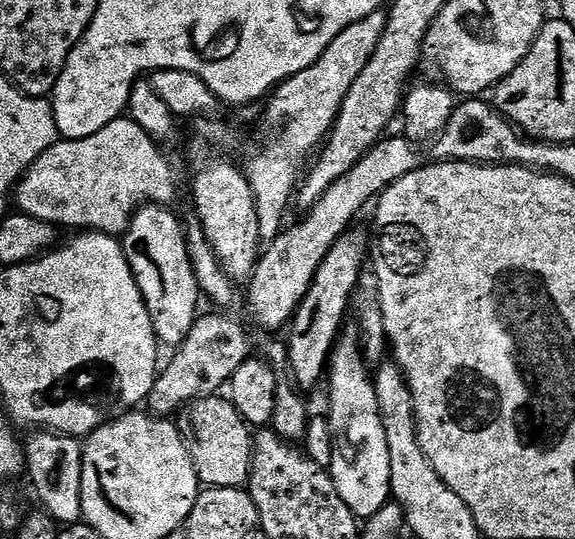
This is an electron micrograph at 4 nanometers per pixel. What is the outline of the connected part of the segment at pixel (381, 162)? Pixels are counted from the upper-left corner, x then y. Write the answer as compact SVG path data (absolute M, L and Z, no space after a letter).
M386 137L380 139L366 155L351 169L351 173L345 173L323 197L319 197L317 204L304 216L302 223L286 226L276 239L272 240L264 248L263 254L257 261L257 268L253 271L253 278L248 280L249 287L249 307L253 310L253 315L269 331L277 331L286 326L296 315L303 297L307 297L307 289L315 281L315 273L319 273L319 265L323 265L323 257L331 253L331 245L339 241L339 237L344 231L350 230L354 226L353 218L364 209L365 206L372 204L380 196L386 187L391 186L399 177L407 177L407 173L415 173L420 167L426 166L427 159L420 155L418 144L410 139L398 137Z

